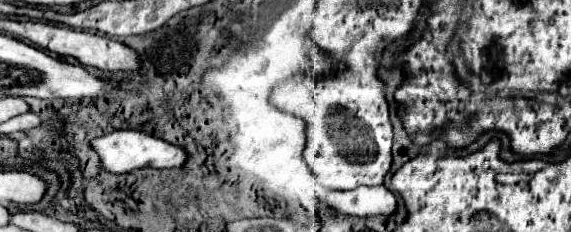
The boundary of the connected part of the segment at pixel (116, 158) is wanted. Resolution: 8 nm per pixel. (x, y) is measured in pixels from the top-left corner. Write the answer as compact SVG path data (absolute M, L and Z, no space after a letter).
M116 130L108 136L96 138L92 142L92 148L96 150L96 154L100 156L102 168L114 174L124 174L124 172L132 172L136 168L180 168L182 164L186 164L186 150L180 146L172 146L160 138L148 136L144 132L134 132L134 130Z

